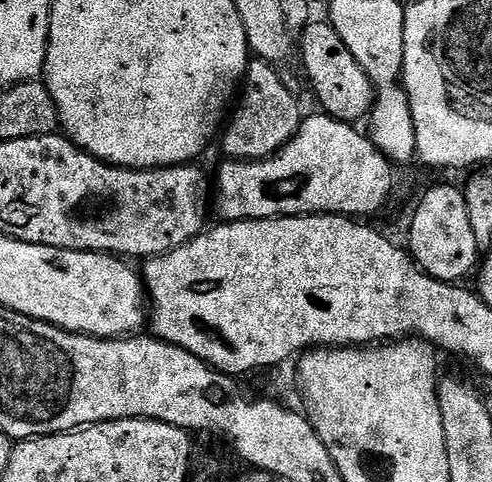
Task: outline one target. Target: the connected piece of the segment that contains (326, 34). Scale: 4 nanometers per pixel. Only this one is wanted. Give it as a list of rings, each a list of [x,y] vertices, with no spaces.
[[[311,21],[301,31],[303,40],[298,40],[297,51],[303,54],[303,67],[307,70],[307,77],[315,89],[315,95],[326,114],[332,115],[343,123],[358,124],[358,119],[366,120],[370,116],[371,108],[375,105],[375,87],[370,77],[357,65],[357,57],[349,53],[345,41],[331,27],[330,22]]]

